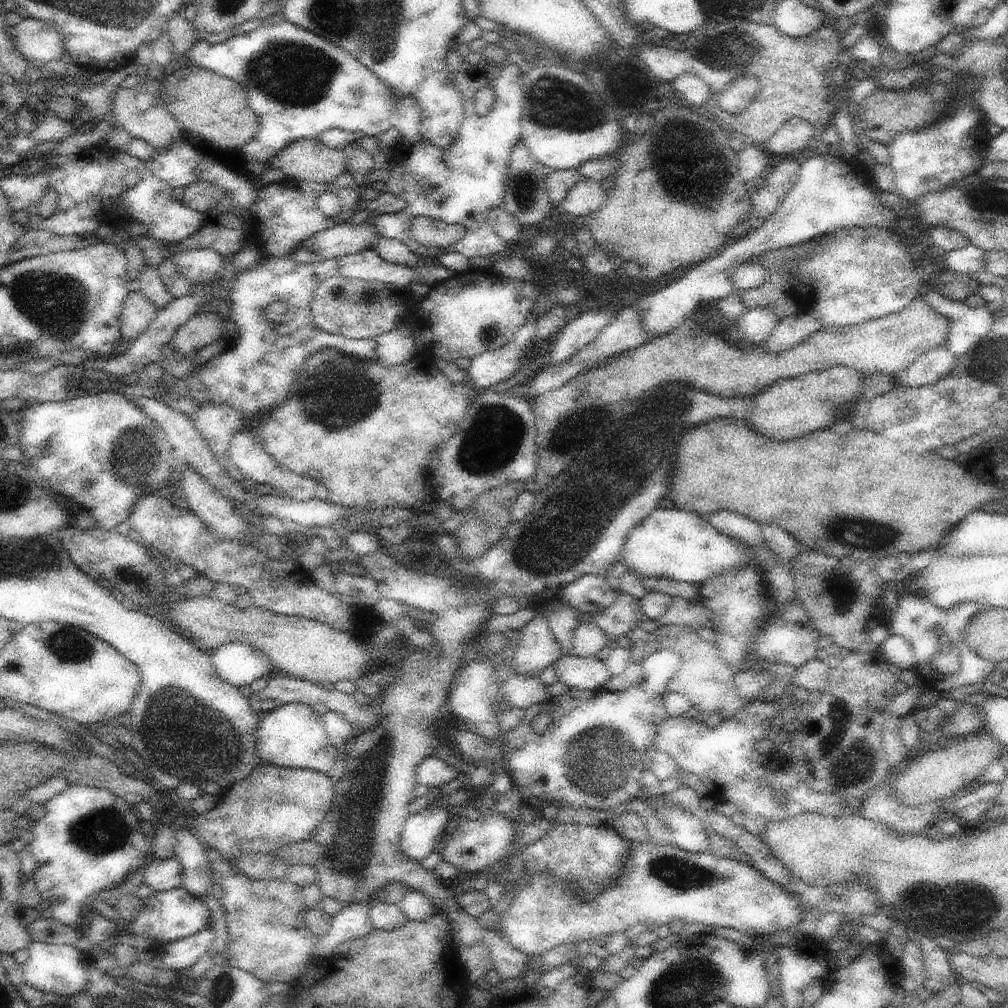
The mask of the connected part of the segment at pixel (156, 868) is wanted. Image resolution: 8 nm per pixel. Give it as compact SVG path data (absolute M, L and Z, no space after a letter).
M172 856L167 860L152 858L146 866L144 882L154 892L168 891L183 886L182 864Z

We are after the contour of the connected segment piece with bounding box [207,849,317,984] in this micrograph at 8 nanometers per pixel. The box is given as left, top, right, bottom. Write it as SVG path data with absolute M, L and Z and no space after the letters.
M209 849L207 854L213 869L214 884L221 885L224 890L220 902L226 909L228 934L230 935L230 947L228 948L230 959L227 962L232 967L243 969L256 976L266 984L290 983L301 976L305 967L314 958L313 949L317 942L317 937L312 934L303 920L306 905L302 888L293 884L287 877L270 881L250 879L231 866L231 862L222 858L217 851Z

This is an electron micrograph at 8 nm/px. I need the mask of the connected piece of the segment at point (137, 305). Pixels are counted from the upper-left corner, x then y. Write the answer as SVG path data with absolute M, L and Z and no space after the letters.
M141 291L129 292L119 319L123 341L134 343L146 332L157 315L154 304Z

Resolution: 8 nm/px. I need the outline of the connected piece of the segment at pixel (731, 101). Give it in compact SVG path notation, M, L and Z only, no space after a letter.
M754 76L739 77L718 96L717 104L722 106L725 112L734 115L742 113L760 92L758 82Z

